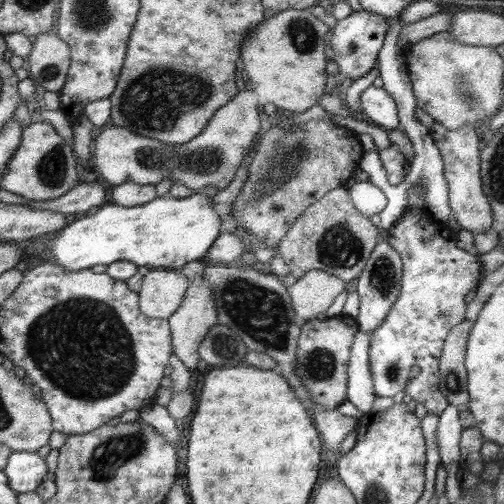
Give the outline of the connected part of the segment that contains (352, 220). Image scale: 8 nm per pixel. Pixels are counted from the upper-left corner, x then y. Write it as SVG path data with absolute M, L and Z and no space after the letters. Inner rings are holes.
M342 186L328 191L320 200L308 206L292 223L292 227L288 229L288 233L282 237L277 247L280 256L290 268L290 274L297 279L300 279L308 270L312 269L332 274L349 283L351 280L360 277L370 253L380 239L380 228L370 221L370 217L358 212L350 198L349 189Z

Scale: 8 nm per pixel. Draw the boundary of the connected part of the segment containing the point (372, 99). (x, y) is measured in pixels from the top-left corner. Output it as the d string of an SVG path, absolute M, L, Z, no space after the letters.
M370 86L361 92L360 109L366 119L384 129L390 131L399 126L396 101L382 86Z

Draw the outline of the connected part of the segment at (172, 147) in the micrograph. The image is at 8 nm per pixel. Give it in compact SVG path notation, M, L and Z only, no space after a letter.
M244 89L216 110L206 128L186 144L164 144L110 123L92 141L94 164L101 180L107 180L112 186L124 183L156 185L164 179L174 179L194 190L208 186L213 191L221 191L234 179L238 167L245 163L247 153L264 127L258 94Z

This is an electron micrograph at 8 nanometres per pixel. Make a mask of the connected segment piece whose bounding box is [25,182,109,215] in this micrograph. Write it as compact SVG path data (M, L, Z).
M79 182L62 196L48 200L34 200L25 204L34 209L60 211L68 215L87 212L92 206L108 203L108 194L108 190L102 184Z

